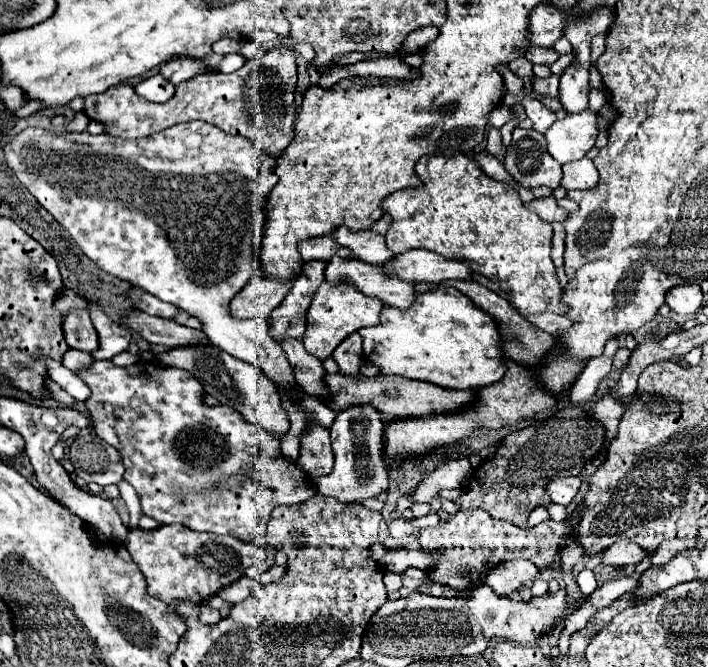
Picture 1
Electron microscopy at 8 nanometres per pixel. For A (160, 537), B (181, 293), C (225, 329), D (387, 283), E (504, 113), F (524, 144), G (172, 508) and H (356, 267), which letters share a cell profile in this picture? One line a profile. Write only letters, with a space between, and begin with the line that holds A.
A
B C
D H
E
F
G

